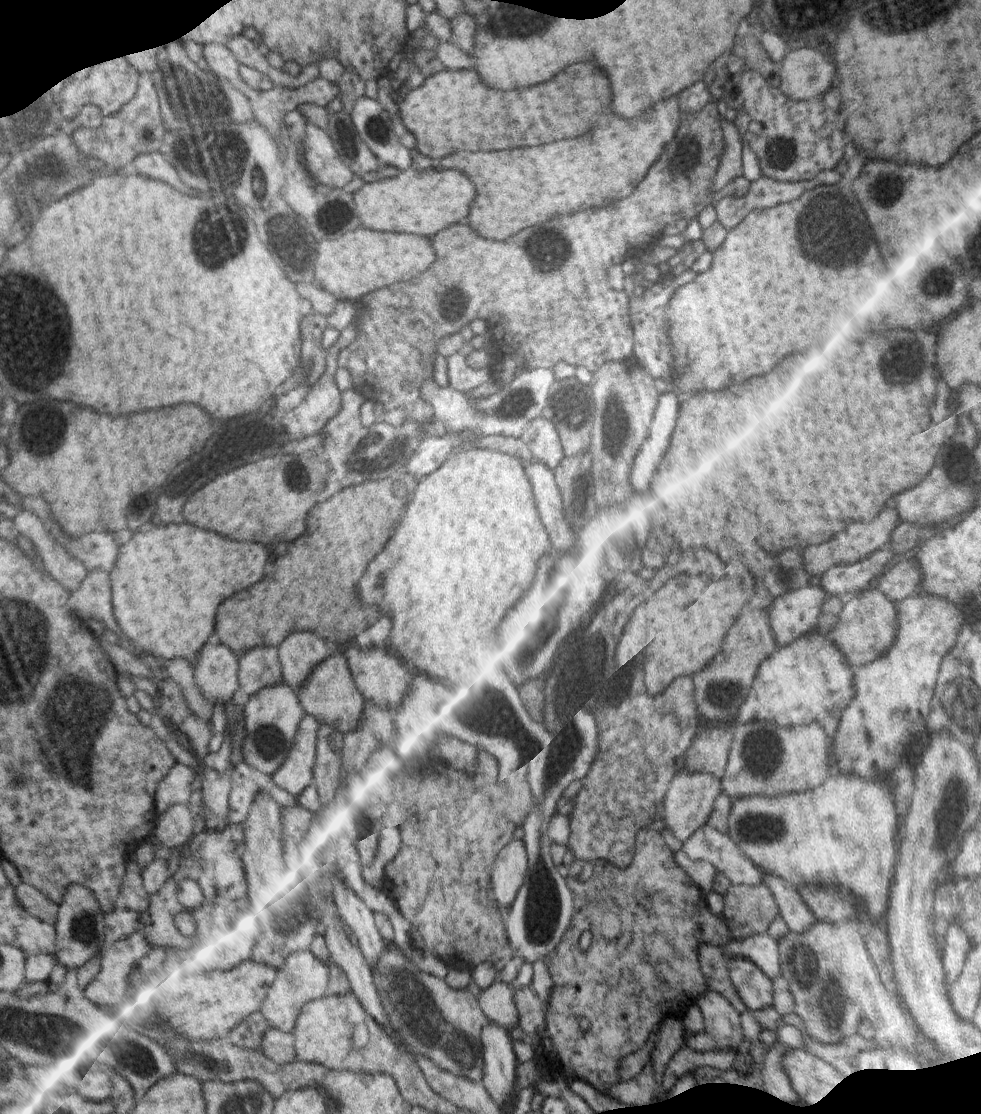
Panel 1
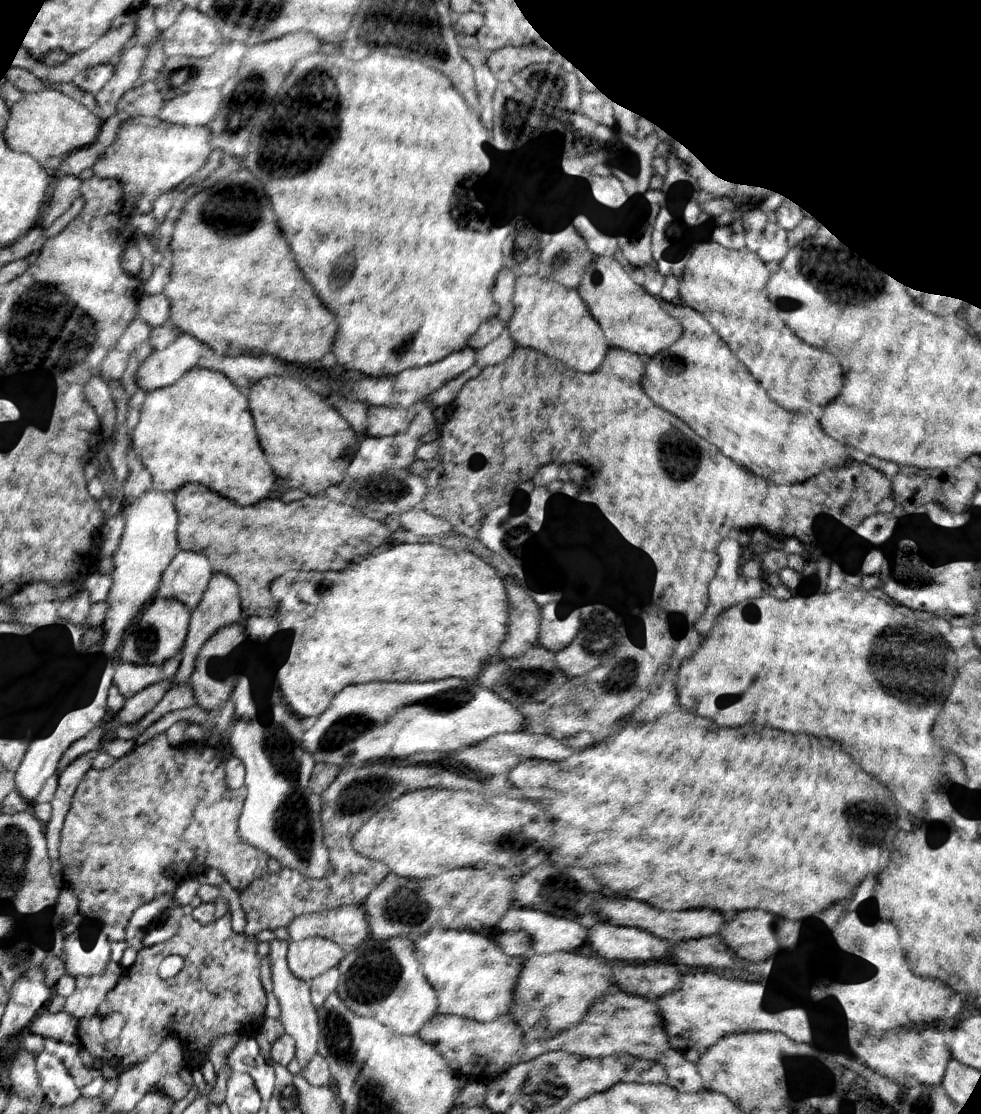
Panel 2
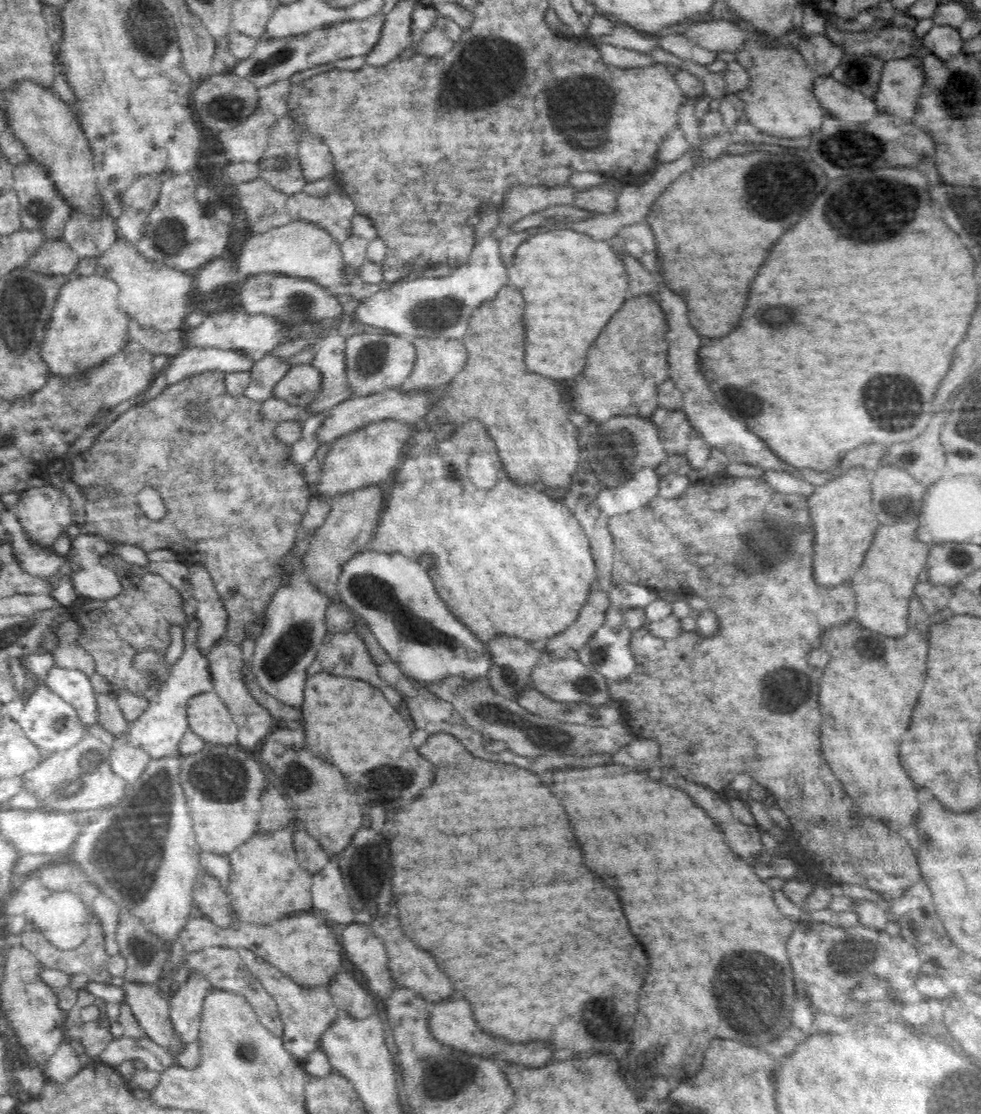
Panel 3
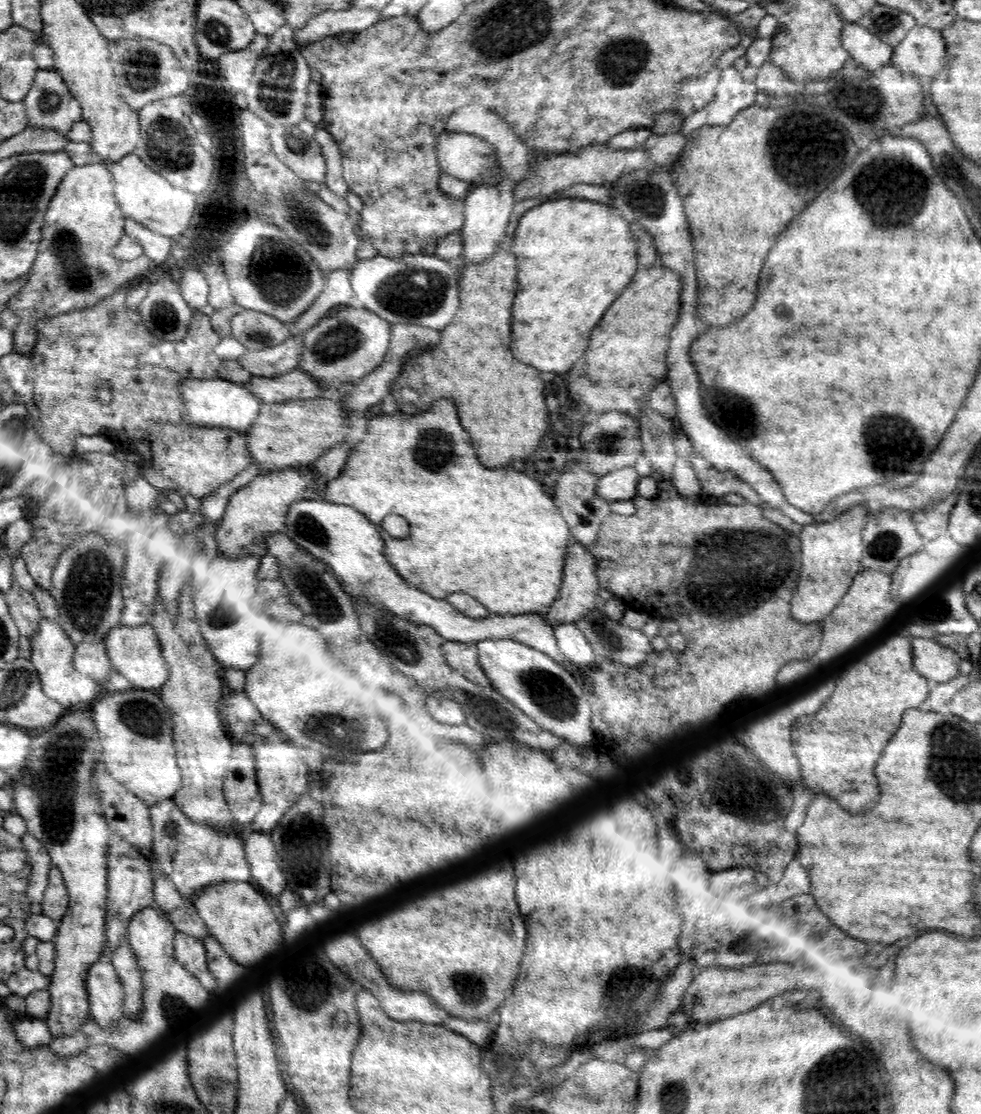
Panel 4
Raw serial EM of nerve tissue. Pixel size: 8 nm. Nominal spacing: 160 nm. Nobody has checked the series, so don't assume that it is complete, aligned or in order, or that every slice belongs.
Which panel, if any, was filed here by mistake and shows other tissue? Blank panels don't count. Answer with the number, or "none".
none

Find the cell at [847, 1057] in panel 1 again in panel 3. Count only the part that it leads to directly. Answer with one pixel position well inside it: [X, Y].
[10, 753]

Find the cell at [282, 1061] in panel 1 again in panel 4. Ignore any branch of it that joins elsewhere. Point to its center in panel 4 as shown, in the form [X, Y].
[32, 141]

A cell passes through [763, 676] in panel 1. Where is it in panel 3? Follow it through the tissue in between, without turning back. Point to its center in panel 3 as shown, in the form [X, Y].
[266, 882]

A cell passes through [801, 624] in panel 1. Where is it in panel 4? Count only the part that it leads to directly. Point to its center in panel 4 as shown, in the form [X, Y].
[261, 853]

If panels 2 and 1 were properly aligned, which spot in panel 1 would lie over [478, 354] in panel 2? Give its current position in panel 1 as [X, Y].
[320, 331]

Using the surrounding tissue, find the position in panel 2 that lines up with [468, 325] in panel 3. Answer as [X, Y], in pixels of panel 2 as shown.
[174, 544]

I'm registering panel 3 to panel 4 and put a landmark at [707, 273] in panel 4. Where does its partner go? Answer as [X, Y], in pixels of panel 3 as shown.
[692, 284]

